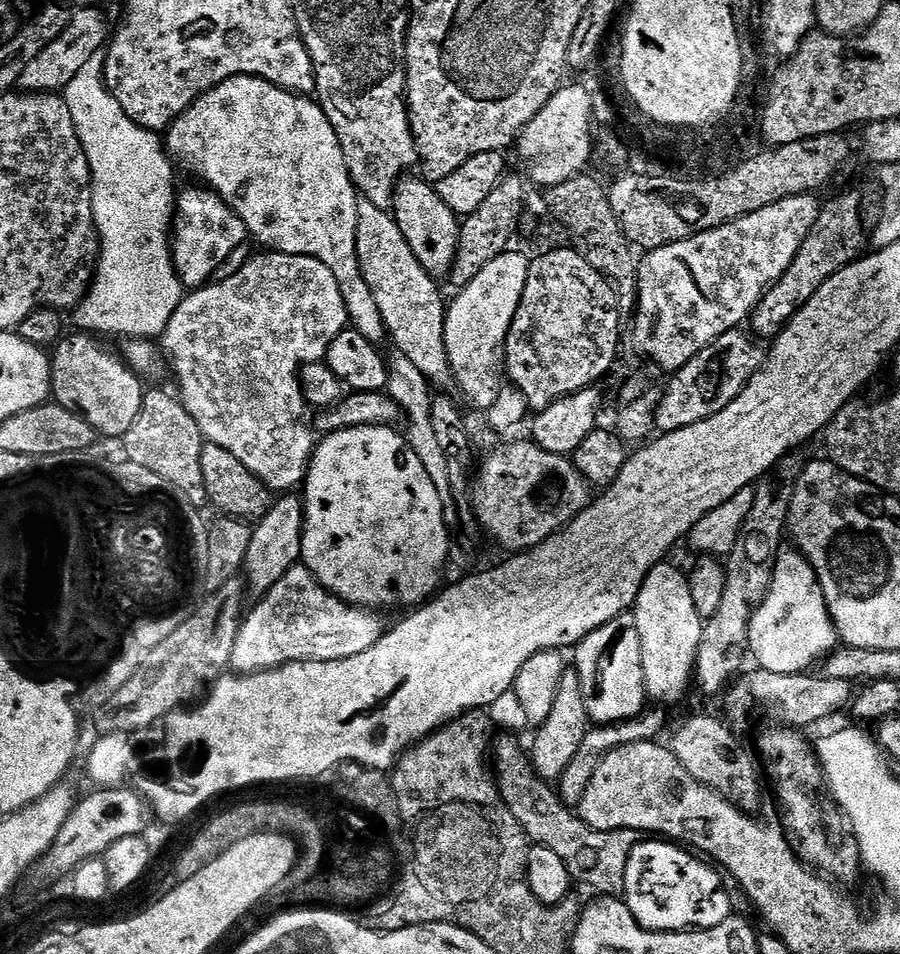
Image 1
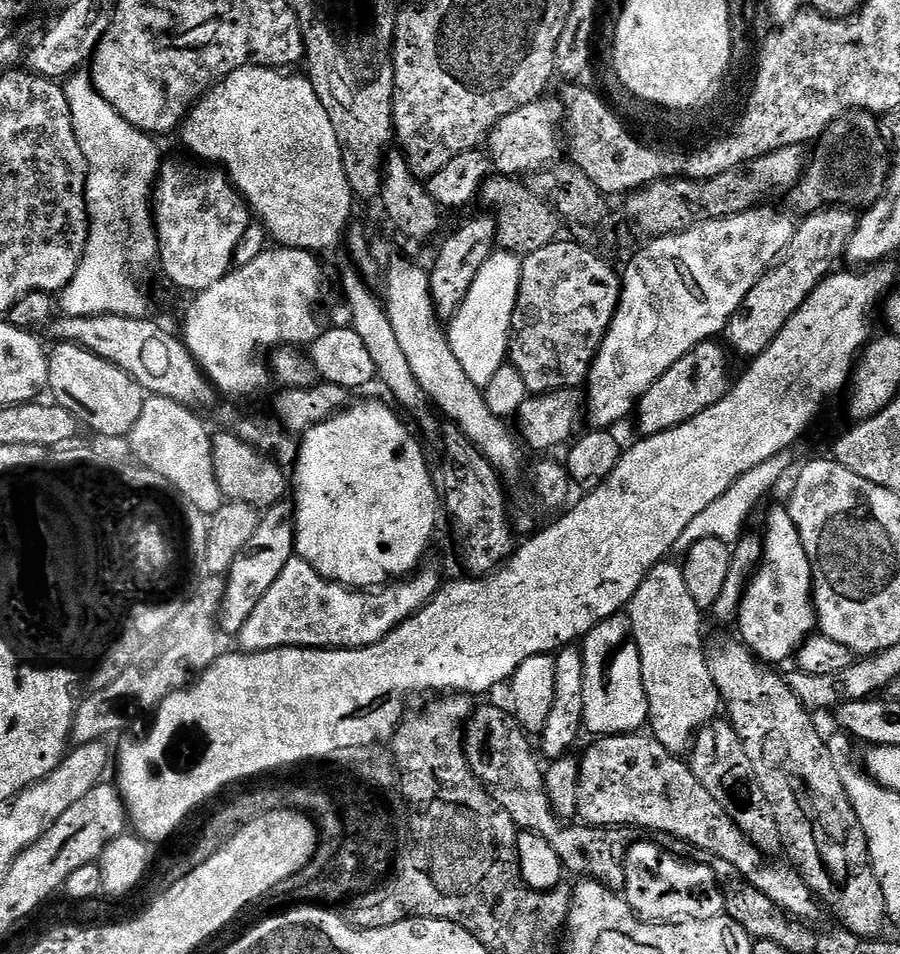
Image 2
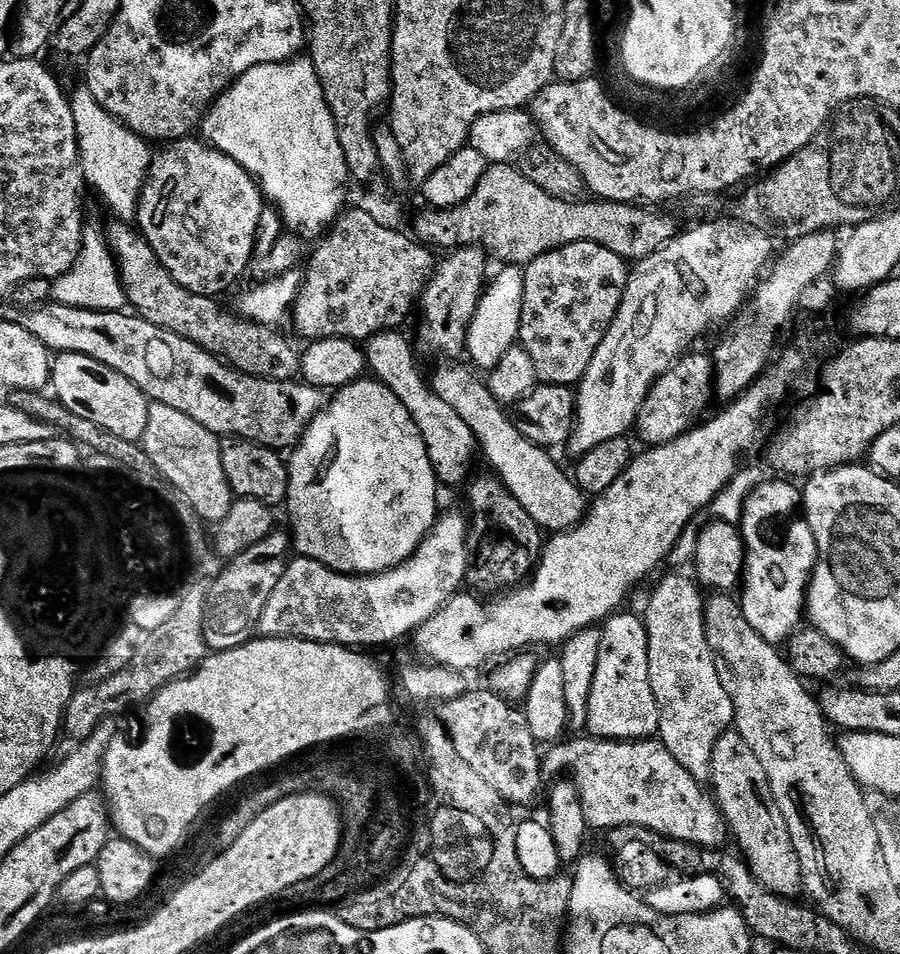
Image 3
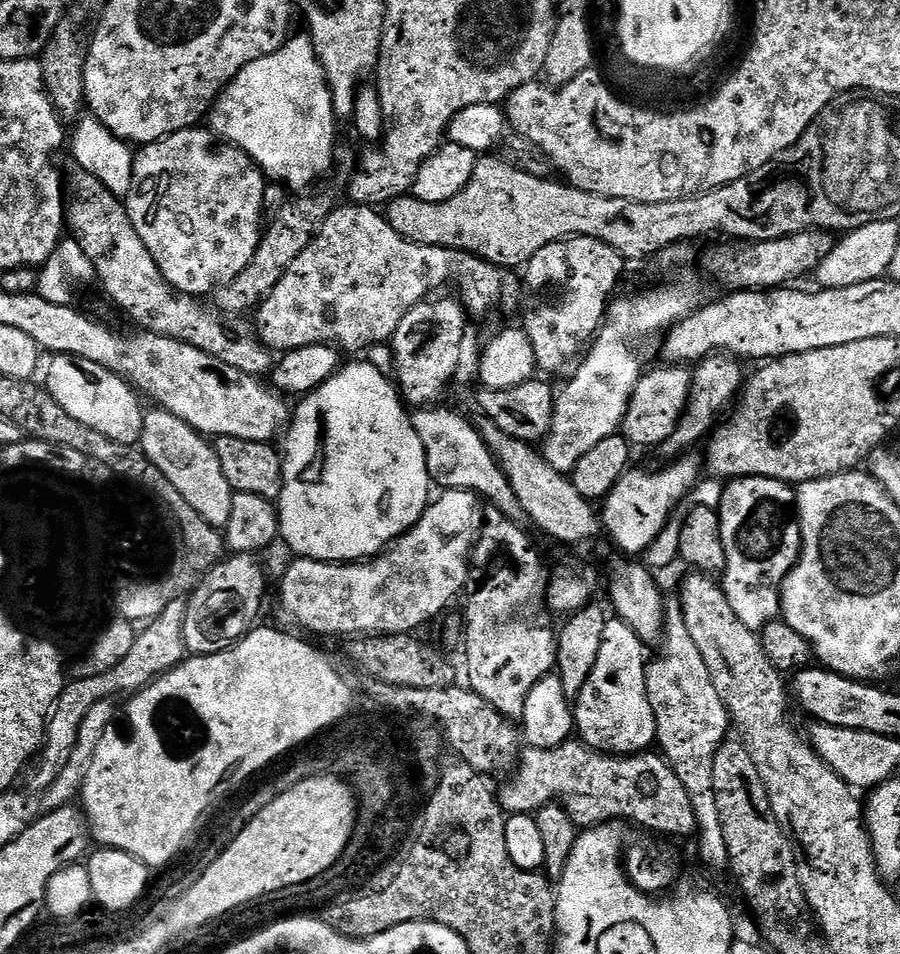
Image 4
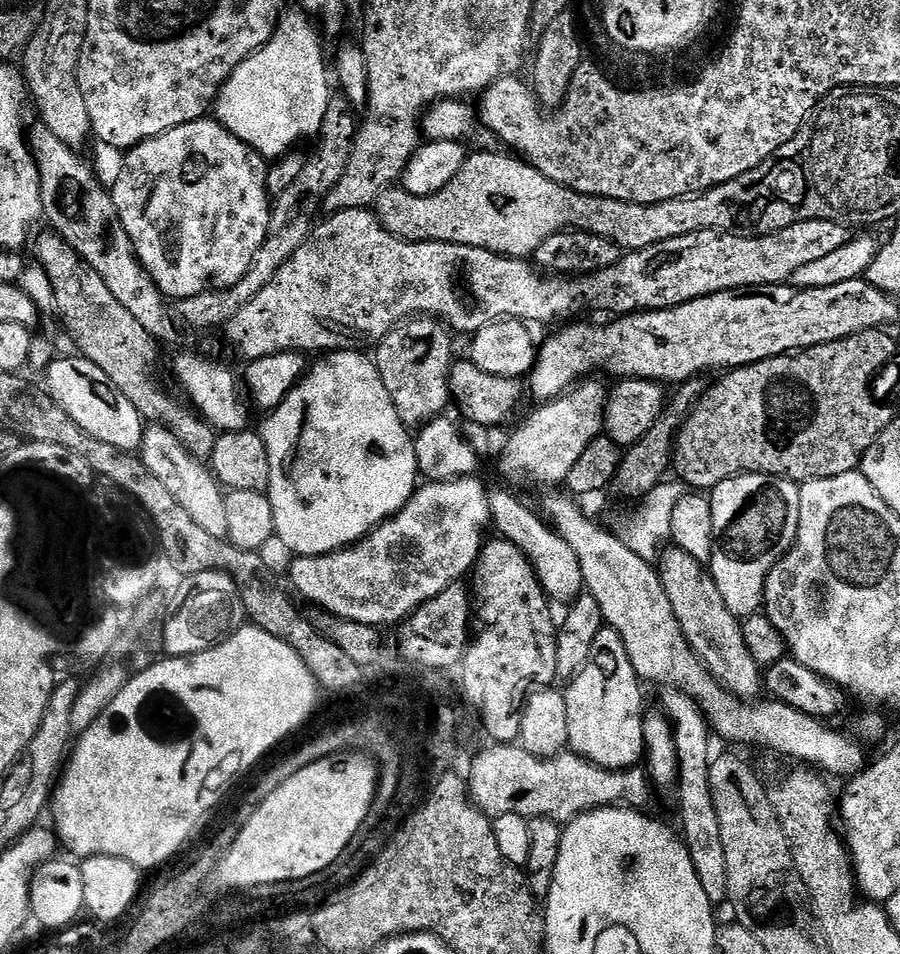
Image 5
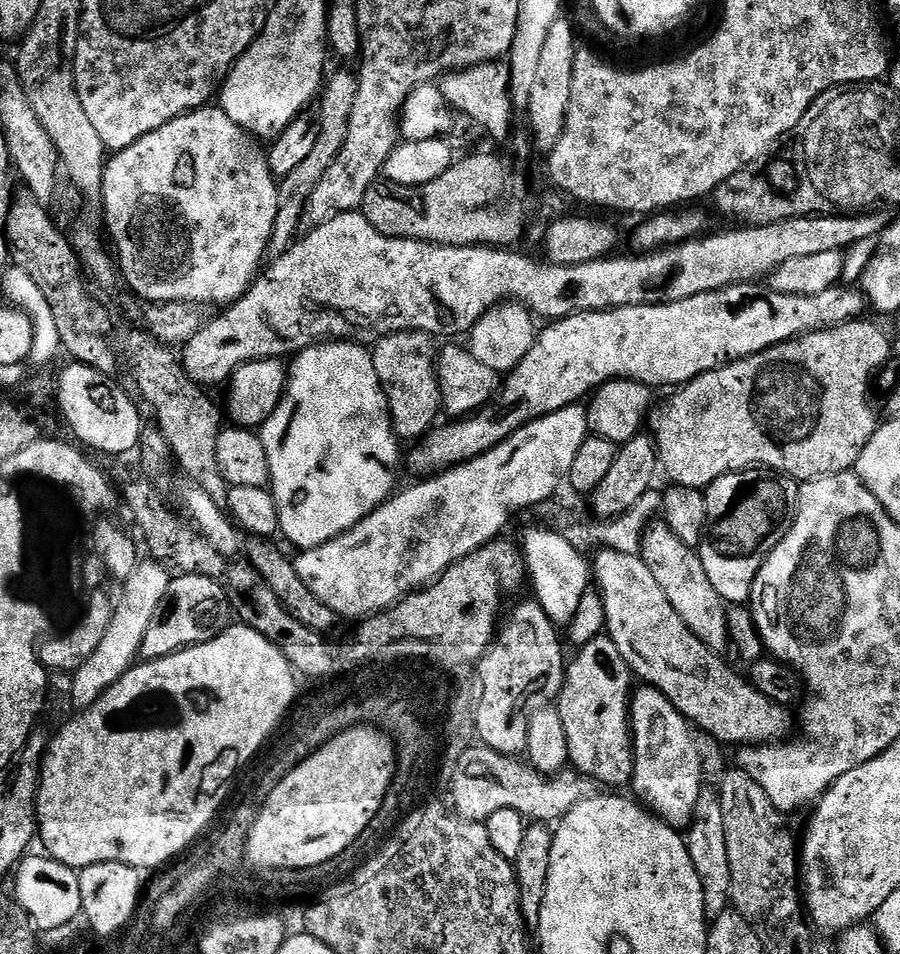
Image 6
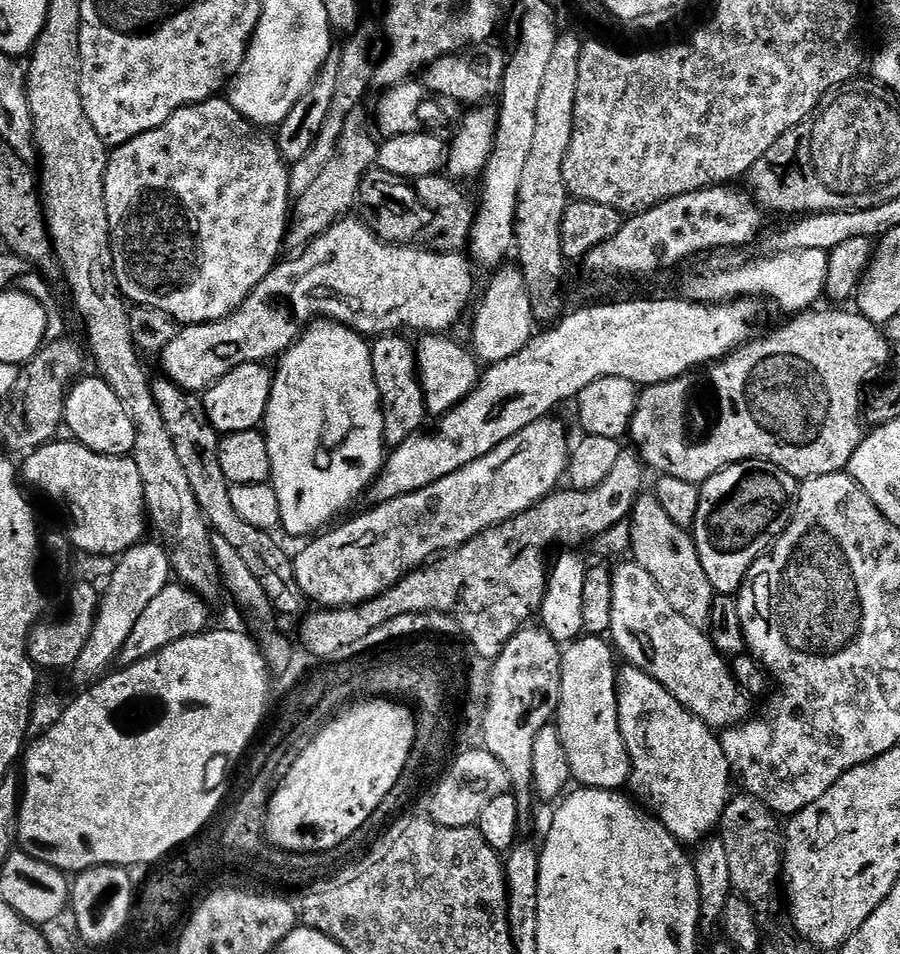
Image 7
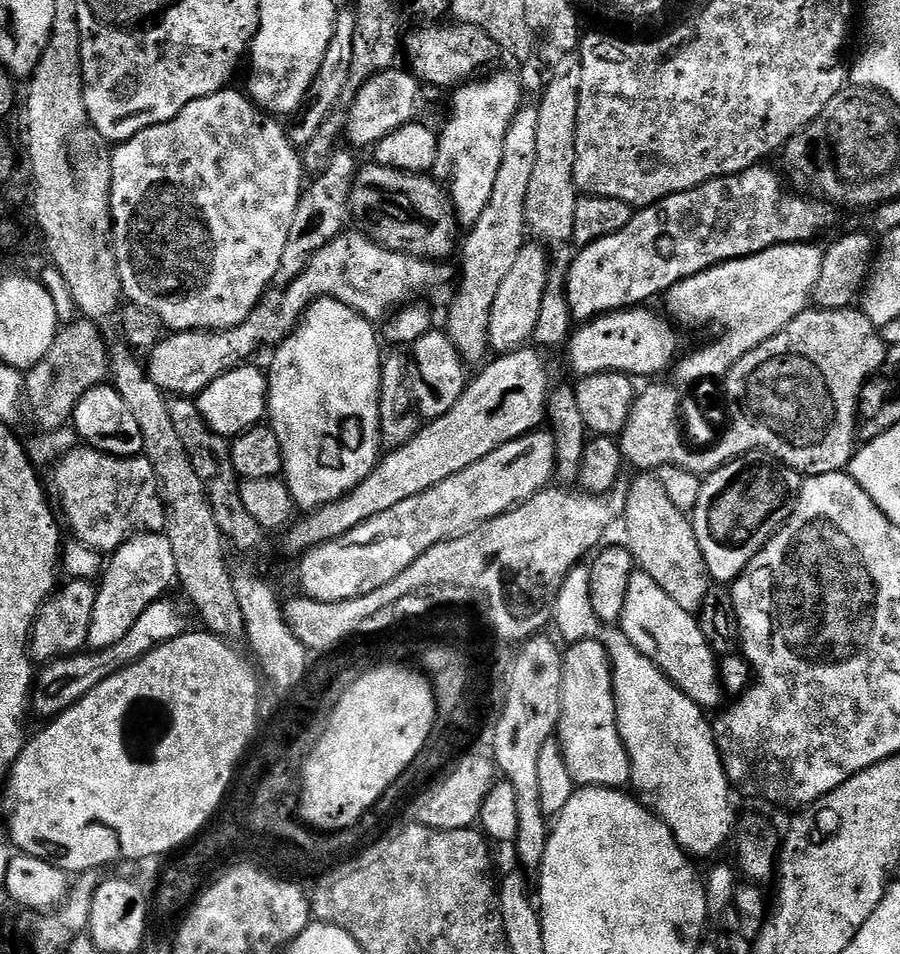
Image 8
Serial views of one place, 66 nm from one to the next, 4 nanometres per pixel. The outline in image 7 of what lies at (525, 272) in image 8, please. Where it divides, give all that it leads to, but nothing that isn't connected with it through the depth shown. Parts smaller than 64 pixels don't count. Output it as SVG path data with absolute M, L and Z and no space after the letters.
M502 266L495 271L497 273L484 294L472 328L473 351L486 364L496 364L518 354L536 332L533 304L530 302L525 276L519 267L508 267Z

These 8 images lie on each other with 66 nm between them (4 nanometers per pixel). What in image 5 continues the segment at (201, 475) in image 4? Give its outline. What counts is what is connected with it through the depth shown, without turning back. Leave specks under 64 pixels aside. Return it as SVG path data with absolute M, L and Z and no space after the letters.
M148 426L144 430L142 459L150 473L170 490L175 501L202 526L202 529L218 539L227 537L230 522L226 519L226 502L224 501L226 492L212 468L201 457L195 456L168 428Z

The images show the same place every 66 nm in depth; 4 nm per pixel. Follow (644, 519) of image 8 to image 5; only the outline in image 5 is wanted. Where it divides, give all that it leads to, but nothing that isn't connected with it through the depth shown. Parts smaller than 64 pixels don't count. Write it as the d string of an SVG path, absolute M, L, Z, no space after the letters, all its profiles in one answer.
M668 546L663 549L662 559L658 564L660 581L666 590L666 598L670 598L670 606L678 618L678 622L684 631L684 637L688 644L695 650L697 656L704 661L712 670L713 676L728 688L735 696L741 700L751 701L765 687L765 677L762 675L762 665L754 658L750 652L750 646L746 644L744 629L741 621L726 606L722 594L718 594L718 586L714 582L711 571L696 558L692 558L686 550L675 546Z

